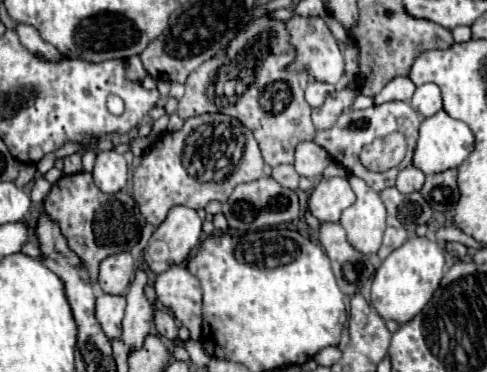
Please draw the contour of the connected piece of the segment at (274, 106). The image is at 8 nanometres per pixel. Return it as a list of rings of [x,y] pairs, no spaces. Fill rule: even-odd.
[[[258,18],[240,32],[226,48],[230,62],[214,70],[208,80],[208,62],[194,70],[186,80],[186,94],[182,96],[176,114],[186,120],[206,112],[222,112],[238,118],[252,130],[260,144],[264,162],[270,166],[292,164],[298,142],[314,138],[314,124],[310,120],[310,106],[304,100],[308,76],[296,76],[286,66],[294,60],[294,50],[288,42],[284,22]]]

